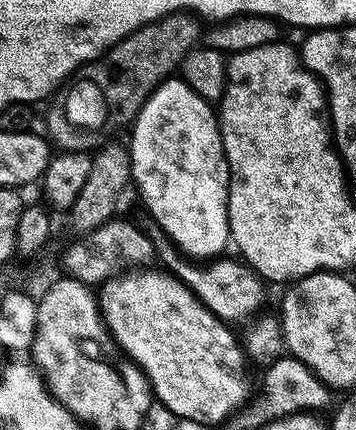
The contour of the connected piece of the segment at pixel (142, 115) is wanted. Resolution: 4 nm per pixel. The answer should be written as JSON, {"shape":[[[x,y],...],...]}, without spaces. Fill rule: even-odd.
{"shape":[[[173,75],[164,81],[148,96],[148,102],[141,107],[136,115],[136,120],[131,122],[132,129],[132,145],[130,144],[130,152],[132,155],[132,181],[134,189],[140,192],[140,197],[144,200],[143,208],[148,216],[152,217],[162,227],[162,231],[166,231],[166,235],[175,243],[177,249],[183,256],[189,259],[216,259],[221,256],[220,253],[224,248],[229,248],[230,234],[228,231],[228,160],[226,159],[226,151],[222,143],[222,135],[220,134],[220,122],[218,113],[209,102],[205,101],[189,87],[179,76]]]}

